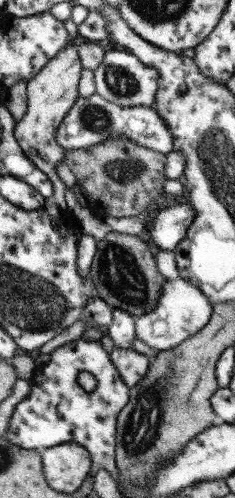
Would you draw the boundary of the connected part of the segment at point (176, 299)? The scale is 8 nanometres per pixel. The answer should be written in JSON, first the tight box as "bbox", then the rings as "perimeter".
{"bbox":[135,251,214,352],"perimeter":[[[155,251],[154,258],[164,282],[156,308],[135,317],[135,331],[137,341],[140,340],[143,343],[142,349],[153,347],[159,352],[165,352],[179,346],[183,341],[201,331],[210,320],[214,306],[198,286],[179,275],[173,251]]]}

